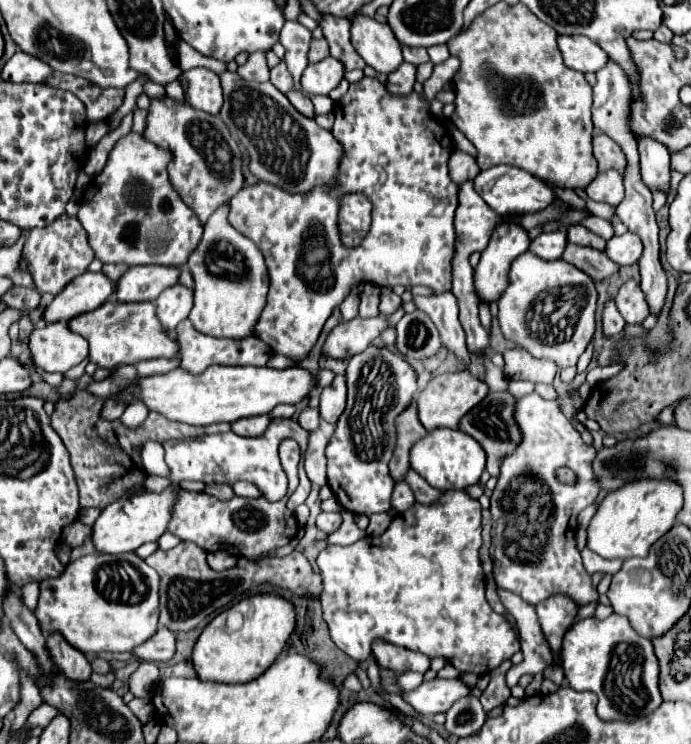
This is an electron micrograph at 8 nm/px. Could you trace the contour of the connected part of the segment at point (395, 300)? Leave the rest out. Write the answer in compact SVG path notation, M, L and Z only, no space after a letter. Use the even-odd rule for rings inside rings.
M382 294L378 308L380 308L380 312L382 312L384 316L388 316L388 314L392 314L400 304L402 304L402 298L400 298L400 296L396 296L396 294Z

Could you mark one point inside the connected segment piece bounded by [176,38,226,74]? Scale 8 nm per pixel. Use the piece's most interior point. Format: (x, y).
(188, 58)

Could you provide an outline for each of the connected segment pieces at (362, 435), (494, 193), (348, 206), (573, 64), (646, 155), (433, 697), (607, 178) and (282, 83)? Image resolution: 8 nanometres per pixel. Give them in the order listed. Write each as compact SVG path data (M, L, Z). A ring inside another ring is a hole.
M368 346L368 350L350 358L346 378L348 378L348 406L336 424L336 432L334 432L332 440L326 446L328 486L334 494L334 498L340 502L340 506L346 508L348 512L364 514L364 516L370 516L374 512L388 512L392 486L394 486L394 480L388 474L388 462L390 462L394 446L396 446L394 422L396 422L396 416L400 414L400 410L404 410L404 406L408 406L408 402L414 400L414 396L416 396L416 390L418 390L416 372L388 348Z
M498 164L488 170L480 170L480 174L474 178L474 190L482 196L482 200L500 216L524 216L524 214L534 214L544 210L554 202L554 190L540 178L532 176L530 172L516 168L516 166L506 166Z
M344 194L340 198L338 230L346 248L356 248L370 230L372 202L364 194Z
M558 36L558 50L564 58L564 64L582 74L596 72L604 66L604 62L608 62L606 52L584 36Z
M638 138L640 150L640 174L642 182L650 190L660 190L664 194L670 192L670 154L660 142L652 142L650 138Z
M434 678L430 682L422 682L414 692L408 692L404 696L404 700L418 714L432 716L432 714L450 710L450 706L456 700L460 700L468 694L470 694L470 688L462 682L462 678L454 678L454 680Z
M616 170L598 174L586 186L586 194L594 202L606 202L610 206L618 206L622 202L622 198L624 198L624 186L622 186L620 174L616 174Z
M280 62L276 68L270 70L270 82L272 82L278 90L282 90L284 94L286 94L288 90L292 90L292 76L290 76L290 72L288 72L288 68L286 68L284 62Z

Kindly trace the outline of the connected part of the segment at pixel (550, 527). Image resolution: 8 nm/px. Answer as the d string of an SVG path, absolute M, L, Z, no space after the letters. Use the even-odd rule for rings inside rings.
M532 392L518 400L516 406L516 420L524 434L524 442L516 448L510 458L504 458L500 468L498 484L490 498L490 512L492 512L492 546L490 556L494 560L494 578L498 588L510 590L524 598L530 604L540 604L554 594L568 596L578 606L586 606L590 602L598 602L596 586L592 578L582 566L580 550L576 548L576 528L578 528L578 514L594 504L600 492L600 484L596 474L592 472L592 460L596 458L596 450L584 444L580 432L574 424L560 412L556 402L544 400L538 392ZM560 466L568 466L578 474L578 484L568 488L556 480L556 470Z

